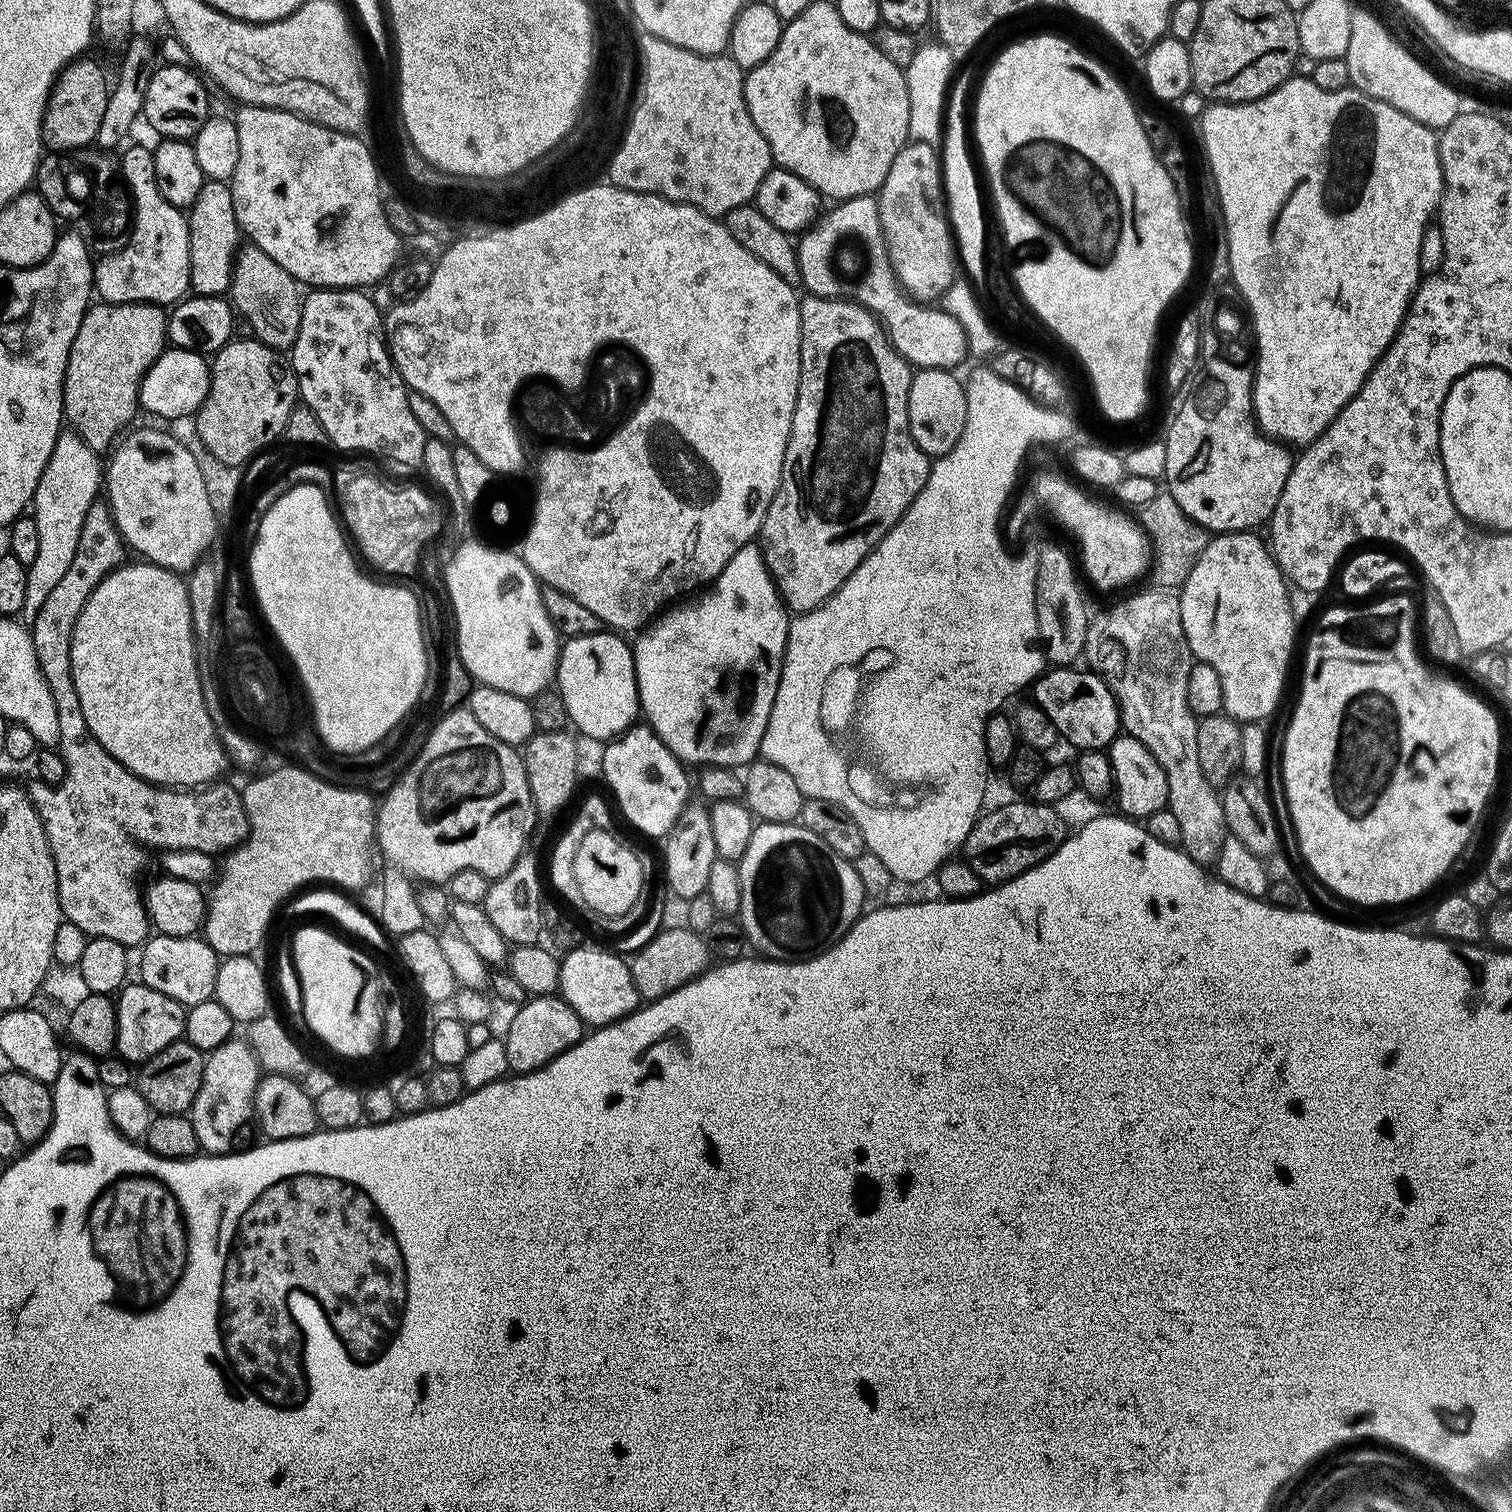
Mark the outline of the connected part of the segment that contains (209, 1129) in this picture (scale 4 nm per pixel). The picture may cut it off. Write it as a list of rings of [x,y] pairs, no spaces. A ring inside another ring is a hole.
[[[233,1038],[207,1053],[198,1098],[194,1098],[190,1119],[198,1134],[200,1152],[210,1156],[226,1156],[243,1149],[254,1132],[256,1088],[262,1069],[252,1045],[244,1038]],[[248,1140],[248,1141],[247,1141]]]

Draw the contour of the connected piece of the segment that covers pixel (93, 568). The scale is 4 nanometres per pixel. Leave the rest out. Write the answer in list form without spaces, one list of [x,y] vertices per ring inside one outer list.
[[[90,514],[86,518],[84,529],[78,538],[78,550],[74,550],[74,562],[70,562],[70,570],[66,570],[58,586],[50,590],[50,598],[46,598],[42,610],[38,610],[34,622],[30,625],[40,669],[44,671],[46,682],[54,694],[54,702],[64,714],[76,708],[72,663],[68,660],[68,649],[72,647],[72,627],[76,624],[82,606],[88,601],[93,590],[100,585],[101,580],[126,560],[126,543],[117,532],[115,524],[107,515],[96,515]]]

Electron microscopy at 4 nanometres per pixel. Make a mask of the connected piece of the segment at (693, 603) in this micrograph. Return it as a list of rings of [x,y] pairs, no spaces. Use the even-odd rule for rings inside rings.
[[[755,543],[741,546],[734,554],[734,558],[730,558],[728,565],[718,573],[716,579],[707,585],[706,590],[696,595],[688,598],[693,598],[693,600],[685,599],[683,602],[680,602],[685,602],[685,604],[677,603],[675,606],[669,607],[663,615],[653,619],[635,637],[637,640],[636,644],[634,640],[634,655],[636,658],[636,681],[638,682],[638,690],[640,691],[640,711],[643,719],[648,719],[645,720],[647,727],[656,732],[658,738],[662,738],[662,742],[666,747],[685,765],[740,766],[738,764],[741,764],[741,766],[747,766],[760,756],[760,743],[766,734],[766,726],[770,722],[774,698],[778,694],[780,671],[784,665],[784,651],[788,645],[790,613],[785,608],[784,601],[780,598],[780,592],[776,589],[776,583],[772,581],[772,575],[769,574],[768,568],[764,565],[764,557]]]

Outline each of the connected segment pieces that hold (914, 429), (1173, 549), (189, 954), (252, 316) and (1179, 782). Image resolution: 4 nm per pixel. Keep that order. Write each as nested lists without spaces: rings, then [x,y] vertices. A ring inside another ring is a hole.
[[[922,368],[912,377],[910,394],[908,395],[908,431],[912,433],[914,442],[929,458],[944,455],[962,438],[962,430],[966,430],[966,414],[968,413],[968,394],[962,380],[956,377],[955,371],[946,368]]]
[[[1166,490],[1159,491],[1154,499],[1141,505],[1138,522],[1148,534],[1152,545],[1152,559],[1148,571],[1149,583],[1161,590],[1176,590],[1183,587],[1194,562],[1211,540],[1208,529],[1194,522],[1180,506],[1172,494]]]
[[[153,935],[143,945],[140,956],[139,979],[146,986],[174,998],[178,1003],[191,1006],[213,999],[216,994],[216,975],[220,969],[221,957],[209,946],[207,940],[195,936]]]
[[[255,246],[247,247],[241,247],[234,260],[231,303],[239,315],[241,312],[252,323],[251,335],[255,339],[277,350],[291,349],[300,329],[301,285],[262,249]]]
[[[1184,752],[1180,760],[1176,760],[1176,768],[1168,764],[1164,769],[1167,780],[1168,808],[1177,816],[1181,825],[1180,848],[1197,864],[1211,865],[1228,836],[1223,805],[1217,789],[1208,782],[1198,752]],[[1192,760],[1196,760],[1196,768],[1192,768]]]

